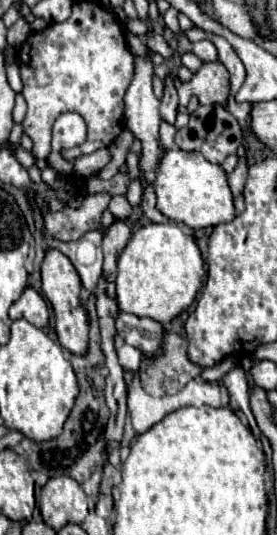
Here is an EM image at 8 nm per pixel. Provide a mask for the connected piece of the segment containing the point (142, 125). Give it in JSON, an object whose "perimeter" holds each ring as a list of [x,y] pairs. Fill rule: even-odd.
{"perimeter":[[[152,55],[134,57],[134,77],[132,83],[124,95],[124,121],[126,121],[126,129],[132,131],[134,139],[138,139],[142,143],[142,151],[140,151],[140,171],[142,171],[142,183],[144,183],[144,191],[142,191],[142,213],[146,219],[150,219],[152,223],[160,223],[162,213],[156,209],[156,195],[154,195],[154,171],[158,167],[160,161],[160,147],[158,147],[158,125],[160,125],[160,113],[158,113],[158,105],[160,101],[156,99],[156,95],[152,93],[152,73],[154,73],[154,63],[152,63]]]}

